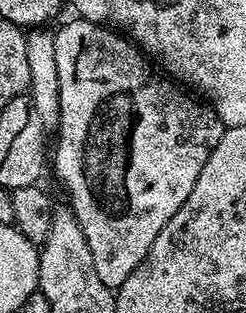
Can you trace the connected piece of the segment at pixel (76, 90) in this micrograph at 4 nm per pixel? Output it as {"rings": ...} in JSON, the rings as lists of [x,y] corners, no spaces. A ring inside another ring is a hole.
{"rings":[[[74,19],[68,24],[61,25],[55,32],[61,114],[57,129],[59,141],[55,144],[55,152],[53,148],[53,168],[55,164],[55,172],[59,175],[59,180],[63,183],[68,198],[71,199],[69,201],[71,213],[77,218],[77,222],[85,234],[85,242],[89,242],[89,251],[93,253],[93,266],[97,266],[97,275],[101,277],[101,282],[105,282],[107,288],[117,290],[125,282],[125,278],[129,278],[129,274],[133,274],[133,270],[137,270],[137,266],[145,258],[145,254],[149,254],[149,246],[153,246],[153,238],[157,238],[157,234],[161,234],[165,222],[169,222],[169,218],[173,218],[173,214],[177,214],[177,210],[181,210],[185,198],[189,198],[193,185],[197,182],[197,174],[201,174],[201,166],[205,166],[209,154],[213,154],[213,146],[217,146],[217,142],[221,142],[224,126],[210,104],[200,102],[190,91],[184,90],[178,83],[160,75],[149,63],[148,57],[128,37],[110,27],[95,24],[92,20]]]}

